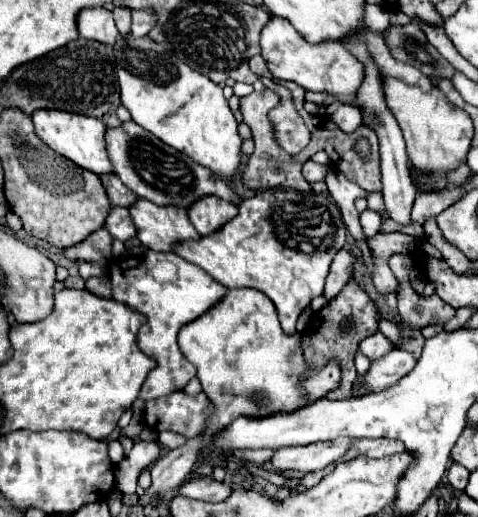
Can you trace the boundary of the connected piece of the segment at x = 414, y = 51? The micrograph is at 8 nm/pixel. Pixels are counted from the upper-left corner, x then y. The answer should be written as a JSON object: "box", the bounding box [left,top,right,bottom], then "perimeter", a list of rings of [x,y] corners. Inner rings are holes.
{"box":[383,24,455,80],"perimeter":[[[417,24],[387,28],[383,34],[395,60],[419,68],[431,80],[453,80],[455,68],[429,44],[423,28],[417,28]]]}

